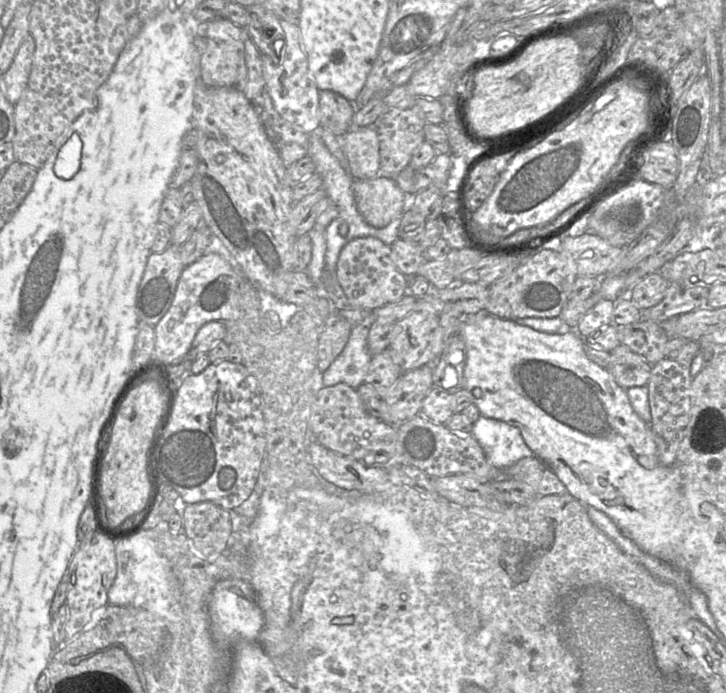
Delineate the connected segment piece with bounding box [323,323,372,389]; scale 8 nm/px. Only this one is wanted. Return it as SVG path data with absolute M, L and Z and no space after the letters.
M361 323L352 327L344 350L323 373L324 386L345 383L358 389L365 383L372 358L368 347L369 329L369 325Z

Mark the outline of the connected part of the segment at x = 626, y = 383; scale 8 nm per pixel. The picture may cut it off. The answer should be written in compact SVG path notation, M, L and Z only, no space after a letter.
M620 344L610 352L610 363L607 370L616 383L628 389L645 386L650 377L652 365L641 355L633 352L628 346Z

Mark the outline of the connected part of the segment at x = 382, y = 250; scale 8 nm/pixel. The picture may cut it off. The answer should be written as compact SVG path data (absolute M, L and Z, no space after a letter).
M371 236L352 239L342 248L337 261L336 276L351 305L361 310L375 310L398 301L409 293L409 278L394 264L391 246Z

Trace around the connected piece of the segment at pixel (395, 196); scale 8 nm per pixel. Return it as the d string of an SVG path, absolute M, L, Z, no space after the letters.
M378 175L370 180L354 180L357 208L364 220L375 228L384 228L402 215L409 204L408 196L394 179Z

